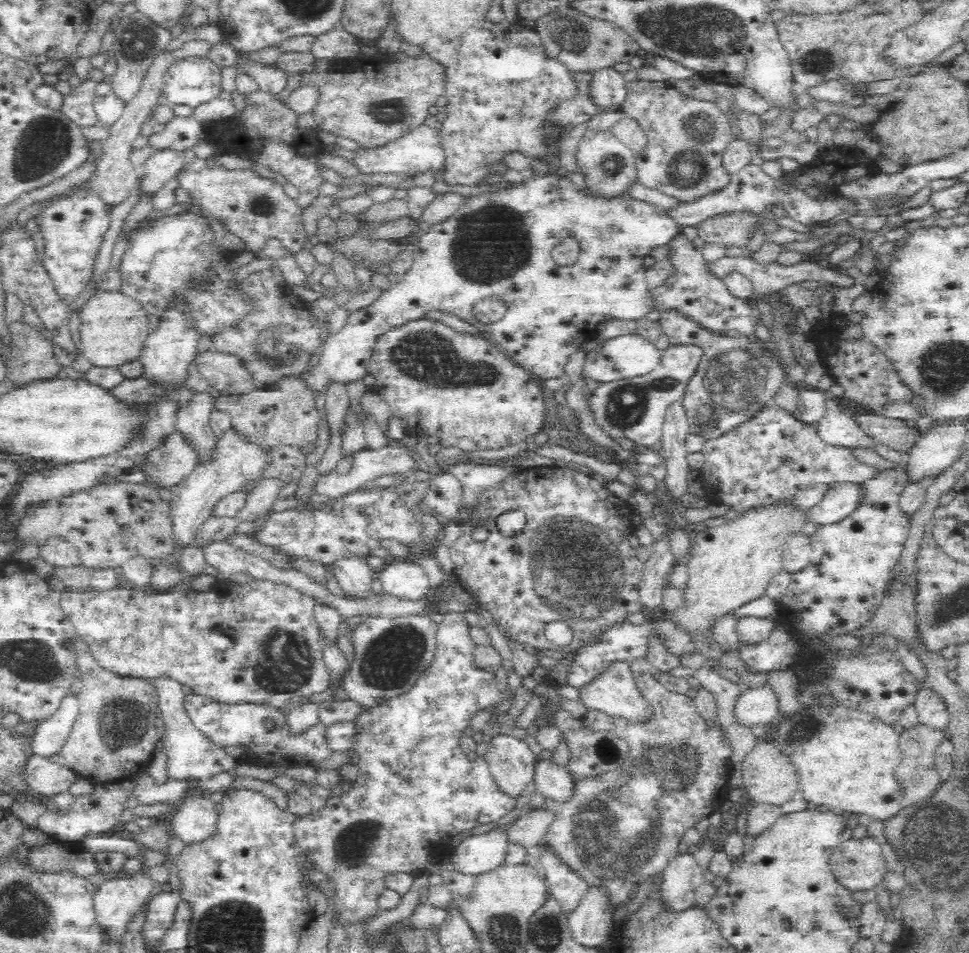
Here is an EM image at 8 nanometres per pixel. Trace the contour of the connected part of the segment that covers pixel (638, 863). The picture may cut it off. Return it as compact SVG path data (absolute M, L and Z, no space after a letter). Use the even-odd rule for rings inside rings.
M653 670L649 672L634 671L633 673L633 680L638 691L640 691L641 698L651 707L651 716L646 721L610 716L606 714L606 712L600 712L595 709L588 709L586 714L584 714L580 719L580 729L586 729L587 732L588 730L591 730L592 732L612 732L617 738L626 742L629 749L629 754L626 760L624 760L618 768L614 768L614 770L606 770L595 776L578 776L570 773L570 779L572 779L572 794L570 794L570 798L568 798L566 802L548 798L542 808L538 809L538 812L549 812L549 815L553 816L553 820L550 821L548 830L544 832L544 836L542 836L542 840L540 840L540 845L537 847L535 852L539 852L538 848L548 851L548 854L552 855L552 858L556 859L558 863L564 864L564 867L568 868L568 871L572 871L572 874L580 877L580 879L588 885L588 888L600 888L600 890L604 891L604 894L608 895L608 904L609 906L612 906L612 910L614 910L614 908L622 908L622 906L626 906L626 904L630 902L630 896L634 894L636 884L641 884L639 886L642 886L641 891L643 891L644 884L650 883L649 888L652 888L653 885L658 882L658 876L661 876L666 864L679 855L678 846L680 846L680 842L682 842L686 830L695 828L695 824L702 821L704 818L715 819L721 808L730 806L727 797L728 792L730 791L727 785L727 780L730 774L729 768L731 766L731 760L729 759L729 756L731 755L731 750L721 746L721 740L719 740L721 738L719 729L714 729L714 732L710 729L710 732L707 732L706 729L704 729L706 728L706 725L704 725L704 722L699 718L693 700L688 698L686 694L670 692L670 690L660 684L658 678L654 678L652 673ZM626 810L628 810L628 814L630 814L630 812L644 814L644 816L640 816L638 820L642 820L640 824L644 824L644 826L648 826L648 828L618 828L618 824L632 824L632 822L626 822L626 820L630 820L630 816L628 816L628 818L624 816Z

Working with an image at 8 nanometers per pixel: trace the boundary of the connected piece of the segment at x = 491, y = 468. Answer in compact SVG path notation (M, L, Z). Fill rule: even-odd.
M462 461L456 464L450 464L447 468L453 472L463 485L463 496L465 498L465 506L472 506L476 500L476 492L484 486L492 485L496 481L500 481L502 477L508 477L518 473L516 468L504 468L494 465L486 465L477 463L464 463Z

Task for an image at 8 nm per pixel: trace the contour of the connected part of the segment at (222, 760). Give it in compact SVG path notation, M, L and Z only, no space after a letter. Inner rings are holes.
M158 676L152 681L152 686L157 695L155 712L160 713L165 725L165 738L163 750L167 755L168 774L174 779L207 779L219 772L232 771L239 764L246 763L246 757L234 758L224 751L224 747L213 744L200 729L192 723L191 717L187 714L184 702L186 694L182 684L168 676Z

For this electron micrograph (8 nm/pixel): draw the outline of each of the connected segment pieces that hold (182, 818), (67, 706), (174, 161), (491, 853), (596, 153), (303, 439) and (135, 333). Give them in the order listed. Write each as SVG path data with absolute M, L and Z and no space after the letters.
M195 789L186 791L169 815L172 819L171 834L179 836L185 844L208 838L216 827L218 816L213 805L201 792Z
M71 691L62 698L59 708L54 712L54 715L48 720L40 723L35 728L33 755L48 757L57 754L63 748L64 742L68 739L70 731L78 718L80 712L80 700L78 694L73 694Z
M174 149L146 153L141 161L144 171L143 192L152 196L168 179L178 174L178 170L182 168L183 156L183 150Z
M503 830L466 837L449 857L454 871L470 876L490 872L505 861L506 835Z
M587 130L579 140L576 152L576 168L586 182L586 188L580 191L582 196L590 196L594 200L612 200L628 196L639 182L635 162L636 153L616 139L611 130L608 132Z
M300 377L282 379L267 387L258 386L257 391L239 397L226 393L216 396L212 388L210 392L214 394L215 409L228 414L230 430L236 438L264 451L265 464L260 474L253 480L246 481L237 490L248 496L268 480L276 482L280 490L290 482L299 482L308 466L308 452L304 452L304 448L310 448L312 444L316 446L316 442L320 440L322 424L322 416L318 413L312 397L304 389Z
M98 290L79 312L81 354L93 366L102 368L117 368L136 361L140 348L152 332L148 328L147 315L143 304L122 291Z

